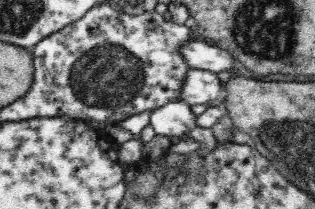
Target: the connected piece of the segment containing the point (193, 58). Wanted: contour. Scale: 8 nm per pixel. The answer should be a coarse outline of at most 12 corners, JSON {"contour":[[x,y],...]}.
{"contour":[[187,41],[180,57],[193,69],[213,73],[235,69],[229,52],[202,41]]}

